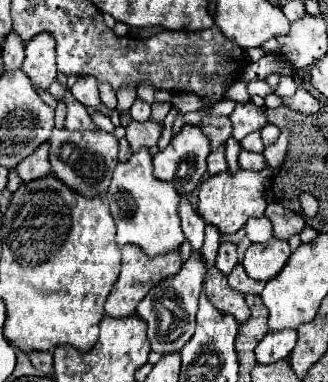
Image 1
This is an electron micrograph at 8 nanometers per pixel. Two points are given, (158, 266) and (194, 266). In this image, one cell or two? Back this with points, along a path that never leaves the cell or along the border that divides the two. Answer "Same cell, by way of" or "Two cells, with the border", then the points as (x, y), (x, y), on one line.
Two cells, with the border (136, 314), (137, 305), (145, 298), (145, 295), (148, 295), (149, 291), (163, 279), (176, 275), (181, 270), (183, 263)

